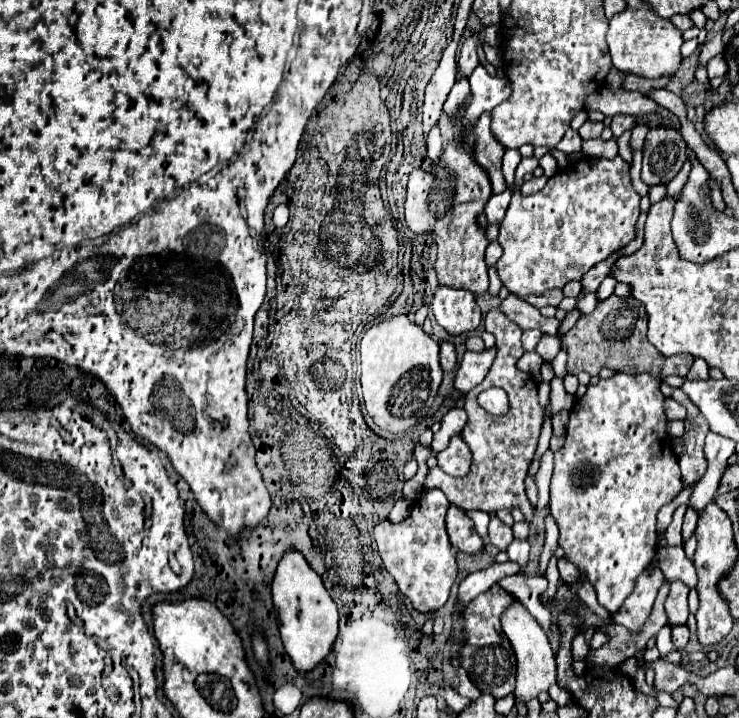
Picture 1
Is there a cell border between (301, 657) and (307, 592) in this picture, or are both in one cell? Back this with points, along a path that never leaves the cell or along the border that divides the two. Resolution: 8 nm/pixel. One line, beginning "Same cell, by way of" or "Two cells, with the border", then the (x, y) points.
Same cell, by way of (307, 625)

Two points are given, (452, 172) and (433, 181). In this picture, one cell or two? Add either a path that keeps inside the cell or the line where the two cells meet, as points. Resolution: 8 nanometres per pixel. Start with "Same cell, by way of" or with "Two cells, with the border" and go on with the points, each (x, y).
Same cell, by way of (444, 183)

